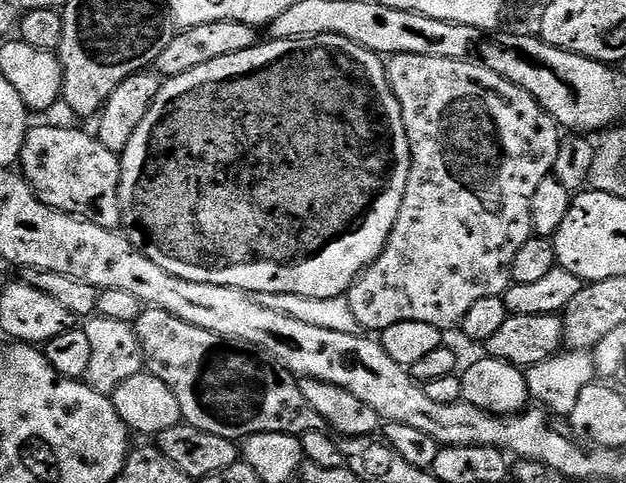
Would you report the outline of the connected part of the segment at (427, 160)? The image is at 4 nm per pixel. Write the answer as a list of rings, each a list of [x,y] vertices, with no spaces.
[[[395,54],[388,59],[385,71],[389,76],[395,96],[399,100],[399,108],[403,112],[403,124],[407,128],[407,140],[411,148],[411,172],[407,180],[407,192],[403,198],[403,208],[399,210],[399,220],[395,220],[395,228],[391,232],[391,236],[387,240],[387,244],[383,248],[383,252],[377,259],[367,267],[360,276],[353,281],[353,285],[347,291],[347,297],[351,308],[355,311],[355,318],[361,324],[361,330],[365,332],[380,332],[391,328],[391,324],[399,324],[403,320],[415,320],[419,324],[435,324],[435,328],[439,328],[443,332],[449,332],[449,329],[460,327],[461,321],[467,316],[467,312],[471,312],[471,307],[479,300],[483,300],[487,296],[501,296],[509,289],[511,285],[511,275],[513,272],[513,261],[515,260],[515,252],[519,252],[519,248],[523,248],[523,244],[527,244],[527,240],[534,237],[533,225],[531,224],[531,196],[535,196],[535,188],[539,188],[540,182],[553,174],[553,165],[559,156],[559,148],[561,147],[561,139],[563,137],[562,127],[557,125],[552,115],[544,110],[538,102],[535,101],[528,92],[523,88],[519,88],[515,84],[511,84],[511,80],[507,80],[503,76],[499,76],[499,72],[491,72],[491,68],[482,66],[480,61],[470,60],[467,58],[444,58],[443,56],[421,56],[419,54]]]

